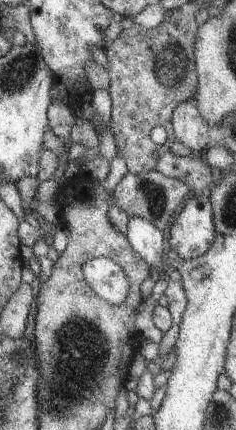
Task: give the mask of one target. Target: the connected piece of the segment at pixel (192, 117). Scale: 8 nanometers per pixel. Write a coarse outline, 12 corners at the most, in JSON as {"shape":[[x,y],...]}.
{"shape":[[193,97],[173,107],[175,140],[194,155],[214,142]]}

